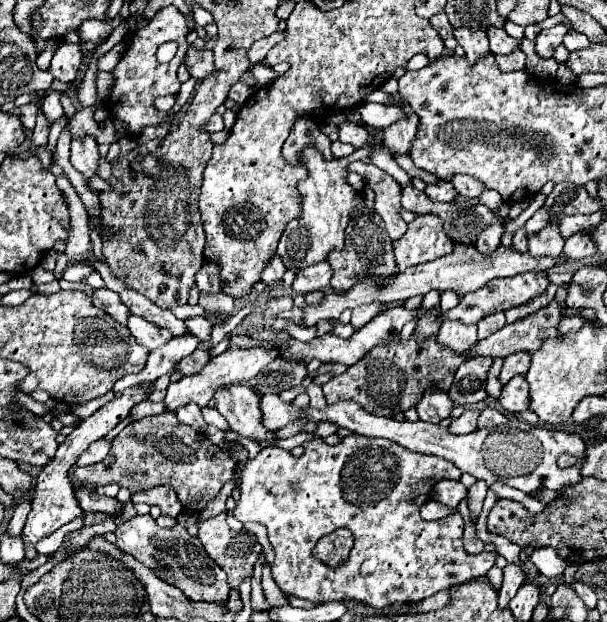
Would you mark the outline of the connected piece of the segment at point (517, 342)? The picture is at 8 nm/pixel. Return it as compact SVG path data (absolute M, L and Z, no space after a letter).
M552 299L550 305L542 307L538 313L512 323L504 325L494 335L480 339L474 347L466 351L468 357L506 357L516 351L528 351L534 353L544 341L548 339L564 339L558 331L560 315L558 315L558 303Z

